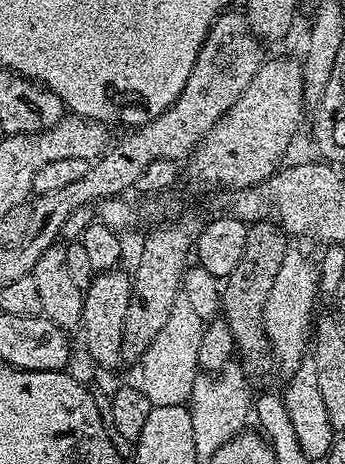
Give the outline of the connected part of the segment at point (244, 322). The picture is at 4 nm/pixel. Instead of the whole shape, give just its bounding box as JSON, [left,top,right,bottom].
[221,221,289,380]

